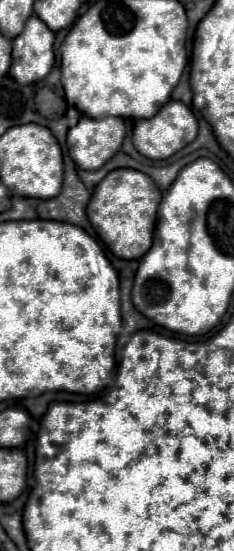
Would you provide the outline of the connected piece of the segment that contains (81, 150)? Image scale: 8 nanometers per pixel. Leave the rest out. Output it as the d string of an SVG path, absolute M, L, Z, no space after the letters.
M82 117L68 131L68 155L80 169L96 171L120 149L125 133L125 123L120 117Z

